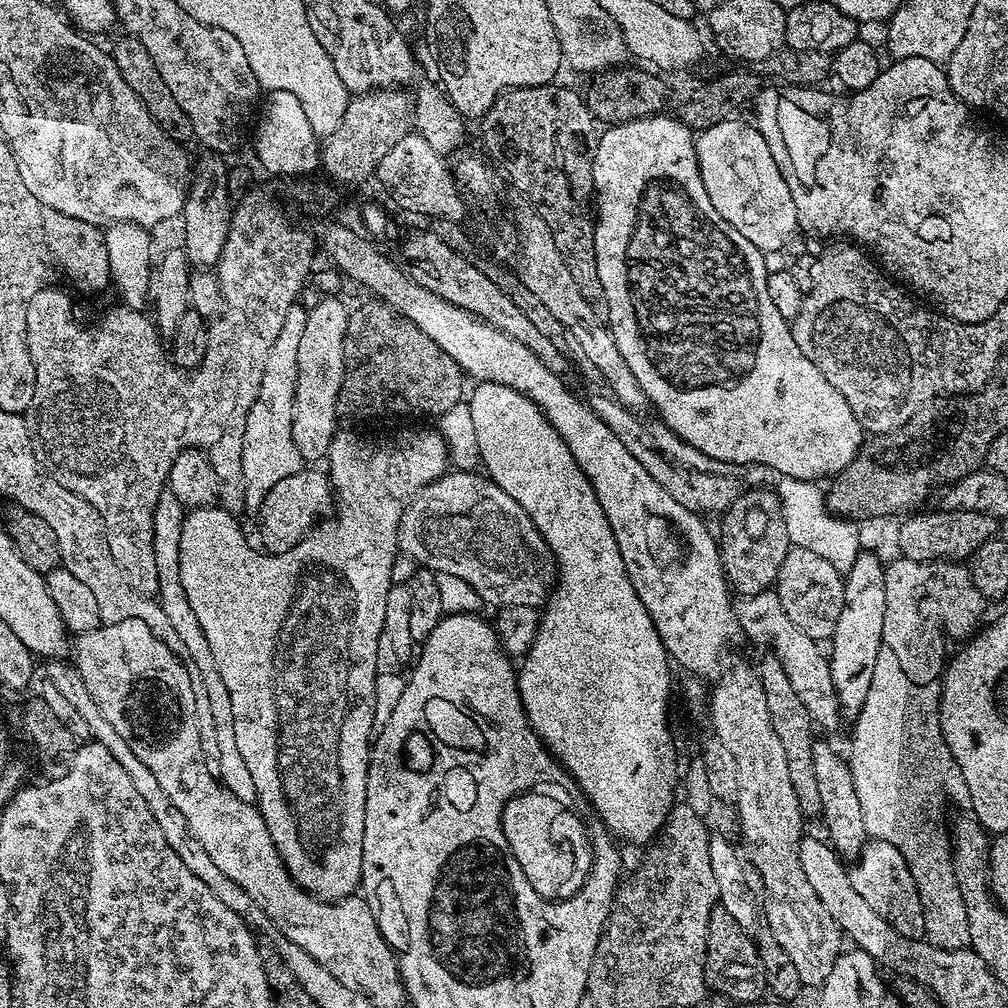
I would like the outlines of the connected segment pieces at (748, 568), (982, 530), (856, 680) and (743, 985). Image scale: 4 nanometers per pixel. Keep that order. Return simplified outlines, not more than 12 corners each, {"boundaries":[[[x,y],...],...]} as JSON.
{"boundaries":[[[741,491],[718,531],[733,593],[767,592],[789,550],[780,497]],[[939,510],[901,523],[906,560],[964,562],[993,539],[983,512]],[[860,551],[827,653],[841,713],[866,702],[884,647],[886,564]],[[722,907],[706,934],[707,987],[740,1006],[765,999],[756,941]]]}

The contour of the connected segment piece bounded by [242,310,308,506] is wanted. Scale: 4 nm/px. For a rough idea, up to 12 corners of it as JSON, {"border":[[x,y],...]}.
{"border":[[307,311],[286,314],[246,418],[246,505],[301,471],[294,446],[298,342]]}

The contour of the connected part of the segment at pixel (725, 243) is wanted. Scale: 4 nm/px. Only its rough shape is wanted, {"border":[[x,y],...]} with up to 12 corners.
{"border":[[692,129],[594,154],[612,337],[655,415],[823,481],[866,440],[710,202]]}

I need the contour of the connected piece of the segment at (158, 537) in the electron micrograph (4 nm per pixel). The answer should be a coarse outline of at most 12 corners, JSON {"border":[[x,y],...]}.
{"border":[[164,491],[154,506],[158,603],[196,660],[214,710],[219,779],[256,804],[234,742],[230,694],[180,585],[186,509]]}

